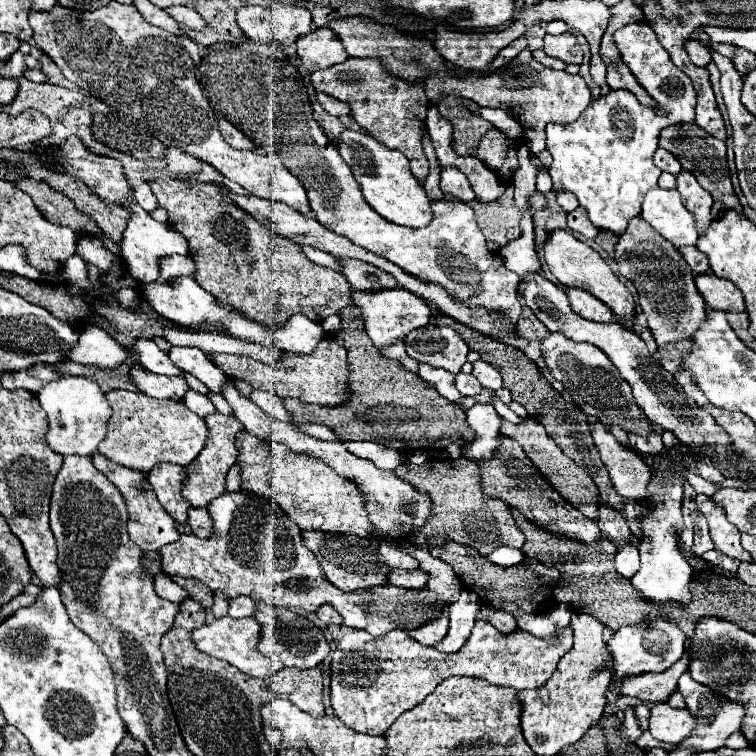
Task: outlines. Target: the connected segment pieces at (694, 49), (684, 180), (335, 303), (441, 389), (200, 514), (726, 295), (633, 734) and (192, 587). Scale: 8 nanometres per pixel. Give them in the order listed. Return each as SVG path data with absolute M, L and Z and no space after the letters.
M687 40L685 50L687 50L687 54L689 54L689 58L691 58L691 62L693 62L695 66L703 66L703 68L705 68L705 66L711 62L709 48L707 48L705 44L701 44L699 40Z
M681 170L679 176L676 177L676 188L681 192L685 207L695 216L697 232L701 235L707 230L711 220L713 220L713 216L711 216L713 200L699 186L699 182L695 180L695 176L691 172Z
M161 178L149 182L161 208L169 212L169 224L181 232L195 262L195 280L209 294L217 296L249 318L283 326L293 314L305 314L313 322L323 322L331 314L351 304L349 282L331 268L323 268L303 256L299 244L273 234L253 216L225 198L215 184Z
M421 363L419 364L419 368L417 368L417 376L419 376L421 380L433 384L435 390L437 390L443 398L447 398L449 402L453 402L453 404L465 398L455 387L454 375L449 374L448 371L442 368Z
M189 508L189 526L195 536L209 538L213 532L213 520L207 508Z
M709 272L709 274L697 276L695 284L709 308L723 310L723 312L745 312L743 294L729 280L719 278Z
M627 710L625 712L625 722L623 722L623 728L621 728L619 734L625 736L629 742L635 742L635 738L639 738L643 734L643 730L637 726L637 720L635 720L633 710Z
M175 576L173 578L179 586L183 586L189 594L191 594L191 598L195 600L195 602L199 602L201 606L205 606L205 608L209 608L211 604L213 604L213 592L205 586L205 584L199 584L199 580L191 580L191 578L181 578L181 576Z

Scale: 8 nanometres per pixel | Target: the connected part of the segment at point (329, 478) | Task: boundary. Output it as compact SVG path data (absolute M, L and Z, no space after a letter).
M241 432L239 434L239 456L241 464L241 488L259 496L273 498L285 514L299 524L303 530L321 530L321 532L337 532L337 534L355 534L369 538L371 524L367 518L363 494L359 494L357 486L329 468L325 462L315 460L311 456L295 454L283 444L265 446L255 436Z

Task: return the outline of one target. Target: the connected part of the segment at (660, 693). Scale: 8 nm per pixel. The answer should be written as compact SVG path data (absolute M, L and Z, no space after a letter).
M685 654L679 662L675 662L673 668L659 672L659 674L639 674L639 676L629 676L627 680L621 682L619 692L625 696L635 696L645 704L657 704L657 702L667 702L669 696L677 690L677 680L683 672L687 672L689 656Z

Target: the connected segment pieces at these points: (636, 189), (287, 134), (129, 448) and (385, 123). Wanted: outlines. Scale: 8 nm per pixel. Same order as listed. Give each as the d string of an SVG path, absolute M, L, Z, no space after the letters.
M645 22L627 24L621 30L613 34L613 40L621 52L623 62L629 66L629 70L635 74L637 82L647 90L647 94L659 104L657 108L645 108L637 102L637 98L631 92L609 92L607 96L597 98L595 102L585 108L585 112L579 116L573 124L547 124L545 136L547 136L547 150L553 156L553 164L549 168L549 174L553 178L553 186L557 190L569 190L579 198L579 204L587 208L591 222L599 230L609 230L617 236L621 236L629 224L631 218L639 216L641 202L647 190L657 186L657 178L661 170L653 164L653 154L657 150L659 132L661 128L669 124L679 122L691 122L695 118L695 90L691 80L671 62L667 50L659 46L659 40L653 32L653 28Z
M223 42L209 46L195 74L215 114L237 126L255 146L275 146L285 168L305 186L309 206L325 228L397 264L421 282L439 284L457 302L469 308L483 306L487 312L499 312L511 324L517 324L521 314L517 292L519 276L507 270L503 260L487 248L485 236L475 222L473 208L467 202L433 202L433 222L425 228L397 226L379 216L365 202L347 162L341 160L337 148L313 120L311 102L305 100L309 94L303 76L281 50L279 44L257 42Z
M127 390L109 392L107 400L115 416L109 422L105 440L99 444L99 452L125 468L149 472L153 466L163 462L189 466L207 440L205 420L193 414L181 400L157 400Z
M349 58L343 64L335 64L327 70L317 70L311 74L311 84L315 90L327 92L337 100L349 104L353 120L375 140L391 146L393 150L403 152L411 162L411 172L415 178L425 180L429 172L429 162L423 154L421 136L425 132L425 116L429 110L429 100L425 96L423 84L407 84L407 80L399 80L391 76L381 60L375 58Z

